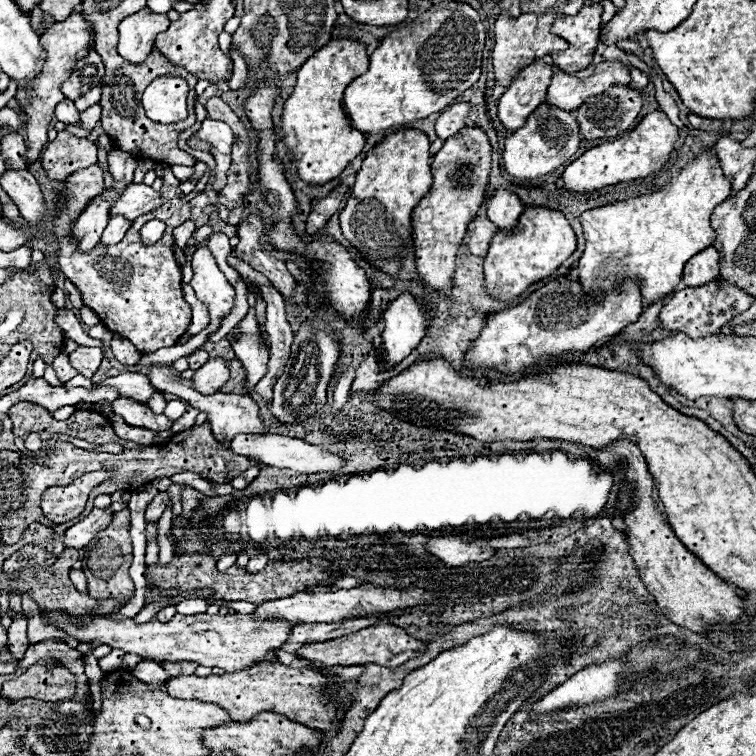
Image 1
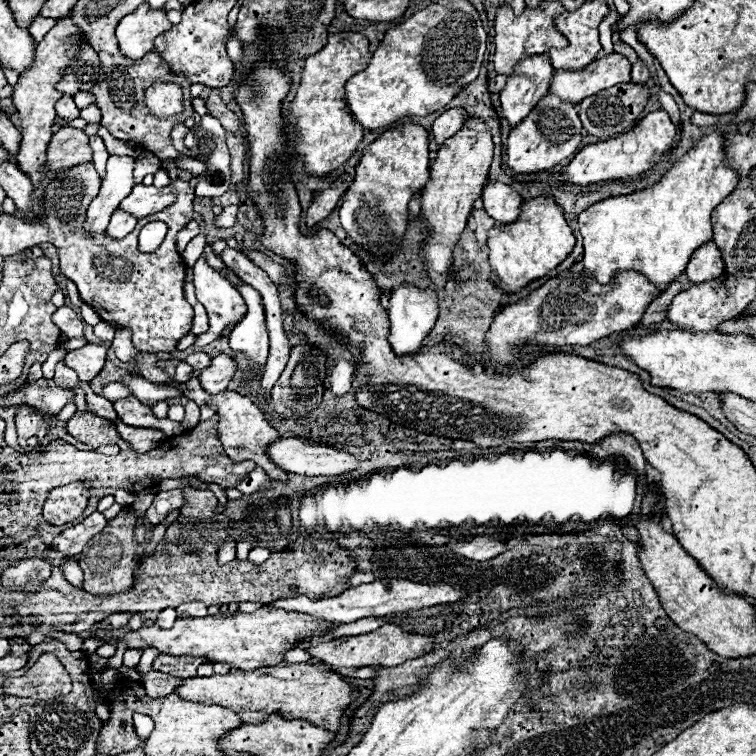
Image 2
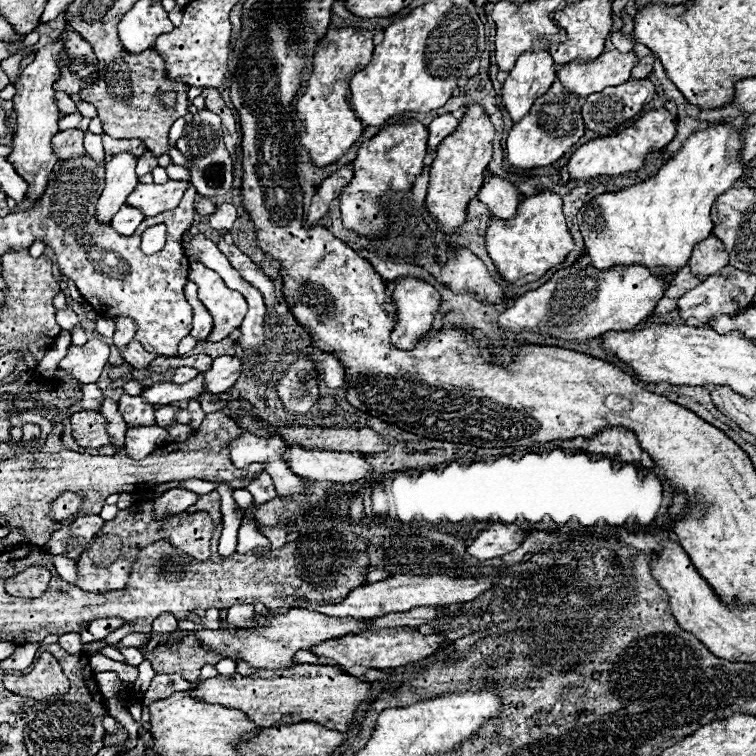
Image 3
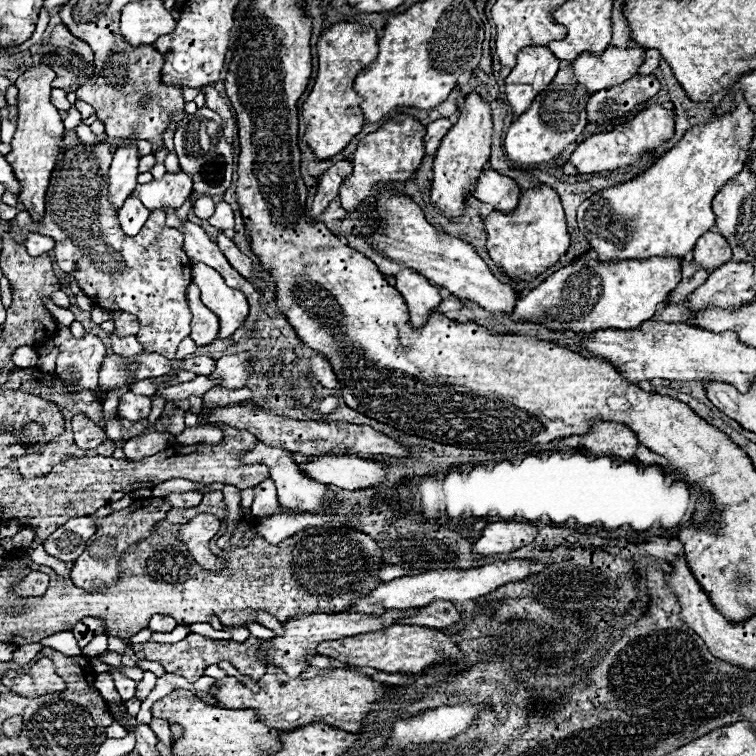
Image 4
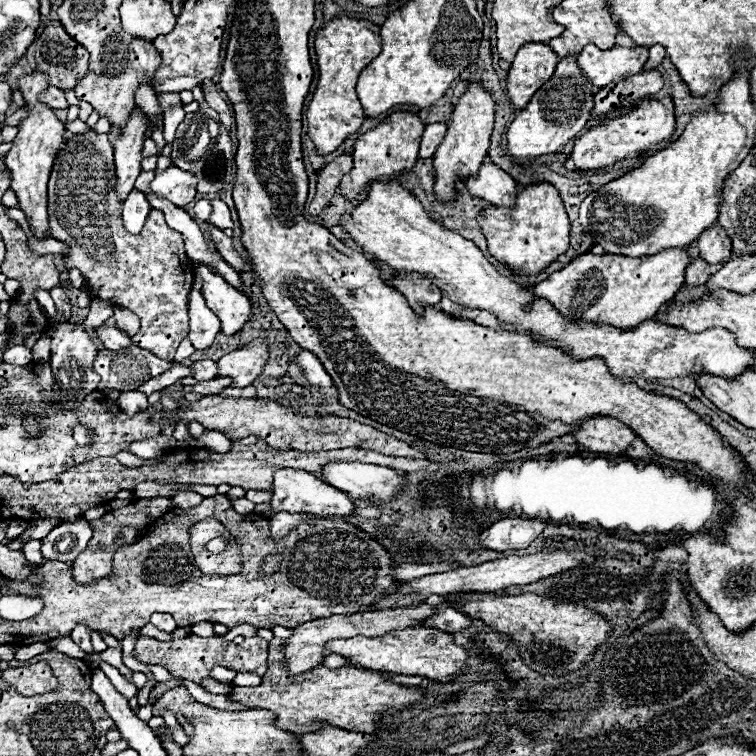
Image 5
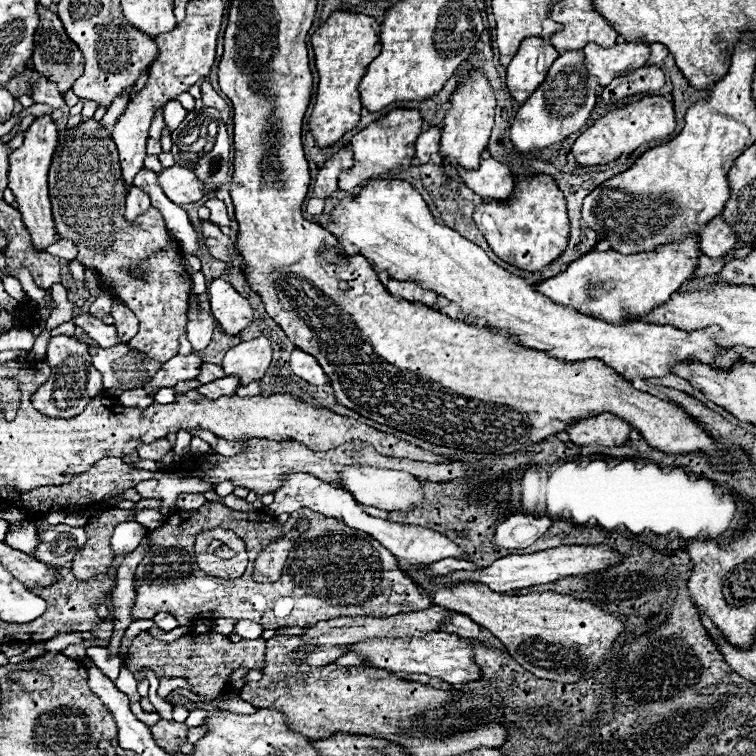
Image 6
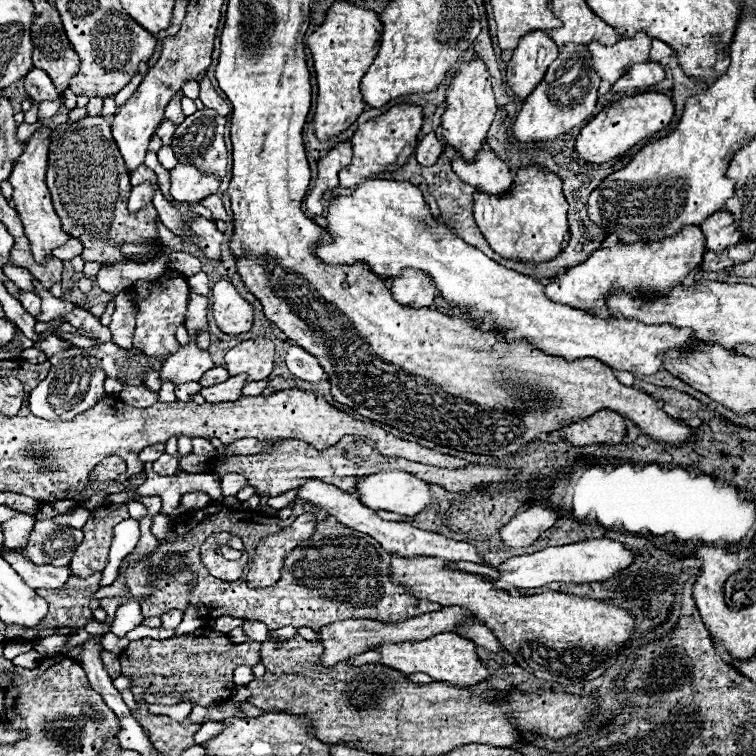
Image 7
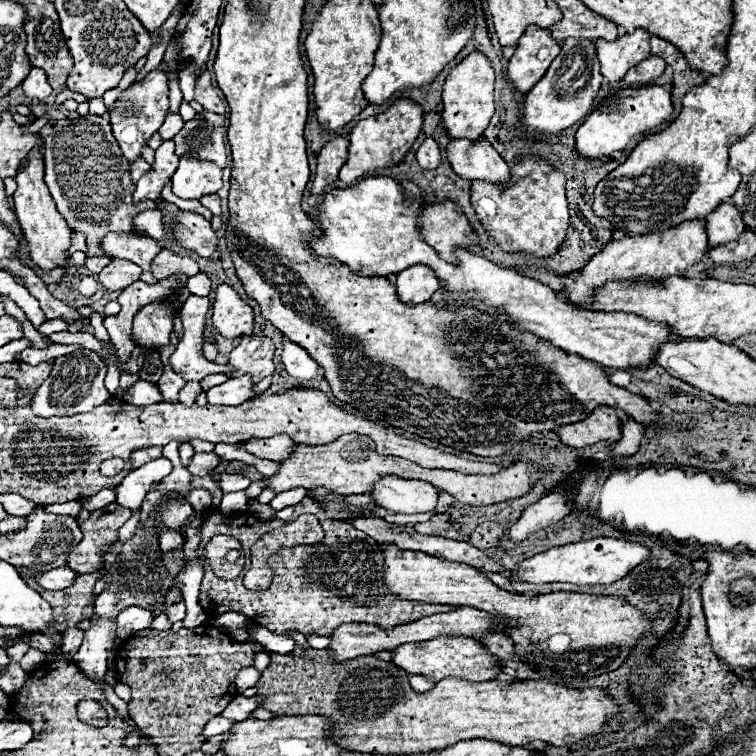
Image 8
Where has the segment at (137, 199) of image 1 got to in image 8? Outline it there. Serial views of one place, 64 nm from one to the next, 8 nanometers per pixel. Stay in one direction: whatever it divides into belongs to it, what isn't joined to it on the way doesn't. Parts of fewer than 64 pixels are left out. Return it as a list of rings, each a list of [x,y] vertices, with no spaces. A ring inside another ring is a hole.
[[[182,156],[180,166],[172,176],[172,192],[180,198],[198,200],[204,194],[214,194],[222,188],[222,170],[208,160]]]

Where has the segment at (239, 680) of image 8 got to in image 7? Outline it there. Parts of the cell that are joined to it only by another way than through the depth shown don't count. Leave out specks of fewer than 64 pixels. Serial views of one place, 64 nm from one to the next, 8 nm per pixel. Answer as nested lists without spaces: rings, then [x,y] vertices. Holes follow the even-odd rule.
[[[240,665],[234,671],[233,682],[236,686],[246,686],[249,682],[255,679],[252,668]]]

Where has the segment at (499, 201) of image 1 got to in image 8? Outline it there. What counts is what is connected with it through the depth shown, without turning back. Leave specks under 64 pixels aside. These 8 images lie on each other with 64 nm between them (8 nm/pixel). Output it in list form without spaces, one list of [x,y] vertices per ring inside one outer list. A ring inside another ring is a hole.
[[[448,136],[448,160],[454,172],[466,180],[486,180],[504,184],[510,180],[510,168],[484,138],[466,140]]]

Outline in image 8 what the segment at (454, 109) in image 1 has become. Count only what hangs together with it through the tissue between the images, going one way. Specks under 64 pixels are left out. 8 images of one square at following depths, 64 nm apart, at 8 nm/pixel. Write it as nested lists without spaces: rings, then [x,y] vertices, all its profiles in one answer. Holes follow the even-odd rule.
[[[426,138],[422,142],[422,146],[416,152],[416,160],[418,160],[418,164],[424,170],[432,170],[432,168],[438,168],[440,166],[442,156],[440,156],[440,148],[438,148],[438,144],[436,144],[434,138]]]

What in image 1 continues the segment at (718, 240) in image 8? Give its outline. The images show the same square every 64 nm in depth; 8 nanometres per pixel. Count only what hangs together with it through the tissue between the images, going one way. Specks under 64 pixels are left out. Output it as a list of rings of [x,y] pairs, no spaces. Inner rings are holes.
[[[714,246],[700,250],[700,254],[692,256],[684,266],[684,282],[688,286],[702,286],[720,276],[720,256]]]

